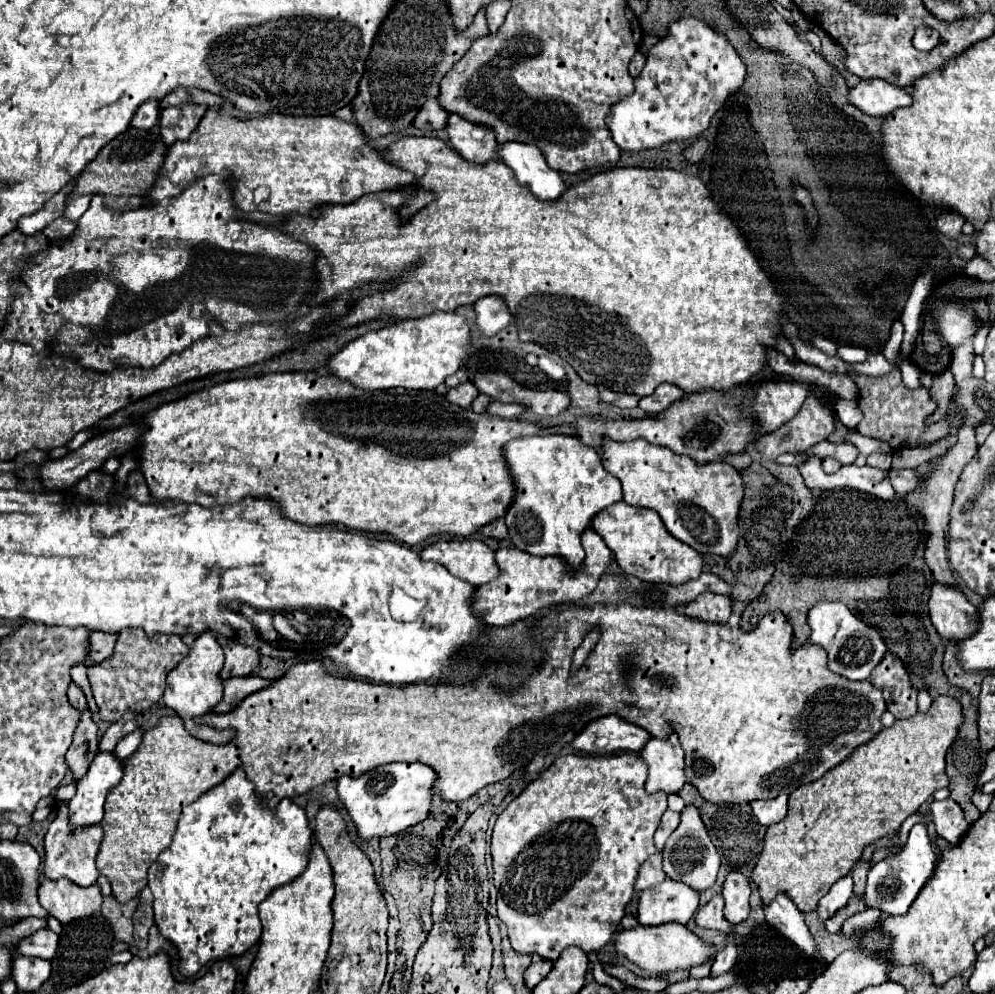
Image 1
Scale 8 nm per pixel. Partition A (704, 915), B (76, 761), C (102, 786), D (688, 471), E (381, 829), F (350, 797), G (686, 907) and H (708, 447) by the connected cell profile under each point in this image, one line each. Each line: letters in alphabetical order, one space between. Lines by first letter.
A
B
C
D
E F
G
H

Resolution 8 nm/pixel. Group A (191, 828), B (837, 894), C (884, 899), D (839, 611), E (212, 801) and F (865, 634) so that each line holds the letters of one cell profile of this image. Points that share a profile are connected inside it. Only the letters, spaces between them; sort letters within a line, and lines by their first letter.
A E
B
C
D F

